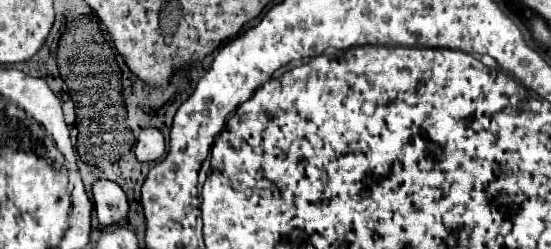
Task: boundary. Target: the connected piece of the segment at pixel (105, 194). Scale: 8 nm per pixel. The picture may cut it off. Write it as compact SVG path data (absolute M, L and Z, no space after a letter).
M98 180L92 186L92 192L98 222L102 226L114 226L128 218L128 198L118 184L110 180Z

